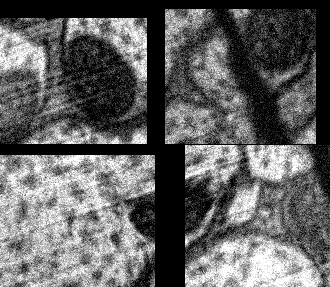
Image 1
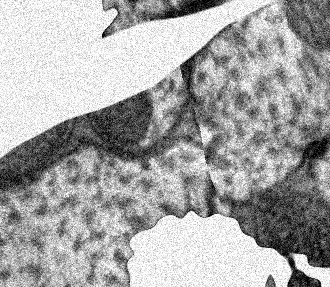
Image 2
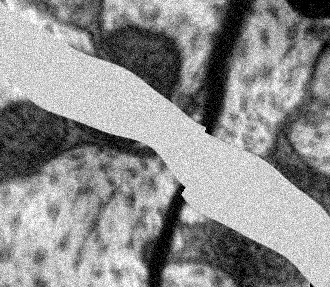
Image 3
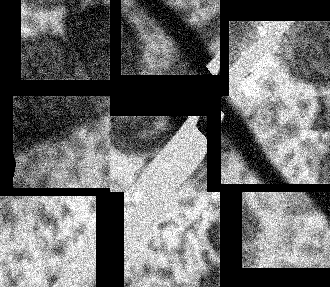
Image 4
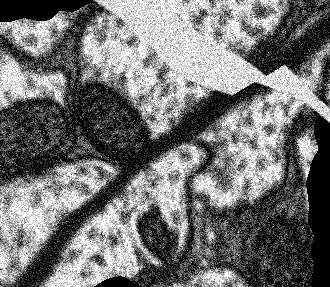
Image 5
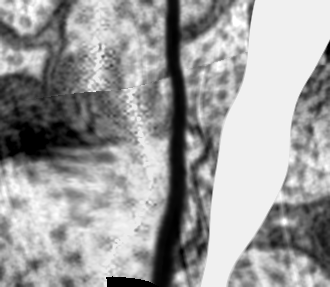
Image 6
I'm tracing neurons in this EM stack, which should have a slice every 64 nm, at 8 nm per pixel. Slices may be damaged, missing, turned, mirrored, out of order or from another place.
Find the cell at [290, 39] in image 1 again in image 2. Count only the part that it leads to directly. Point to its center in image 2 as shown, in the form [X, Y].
[273, 90]

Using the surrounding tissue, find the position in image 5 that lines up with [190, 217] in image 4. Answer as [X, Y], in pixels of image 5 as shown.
[118, 202]

